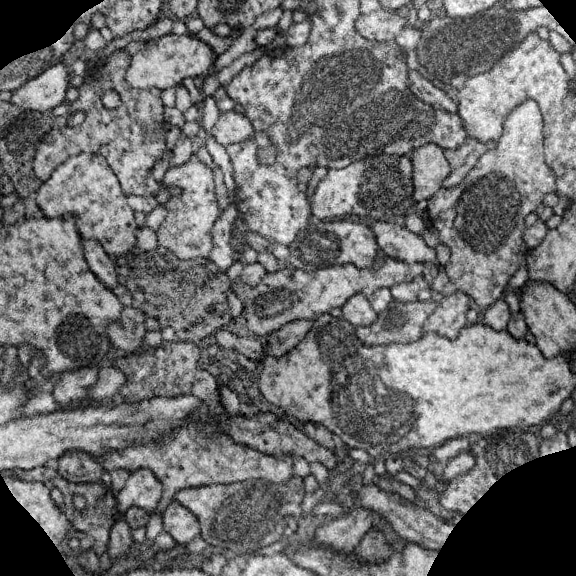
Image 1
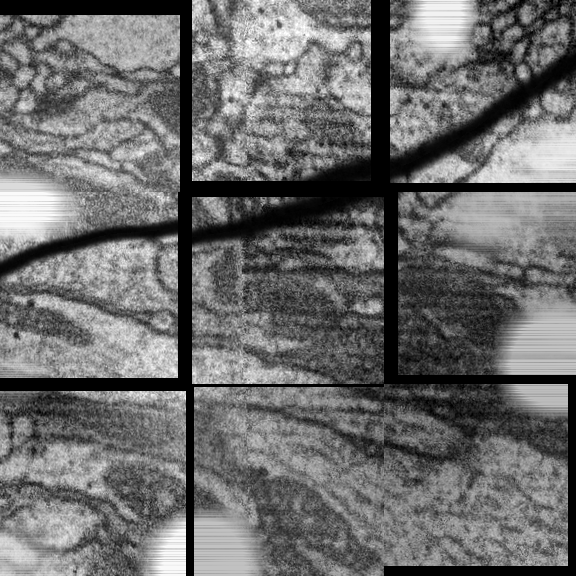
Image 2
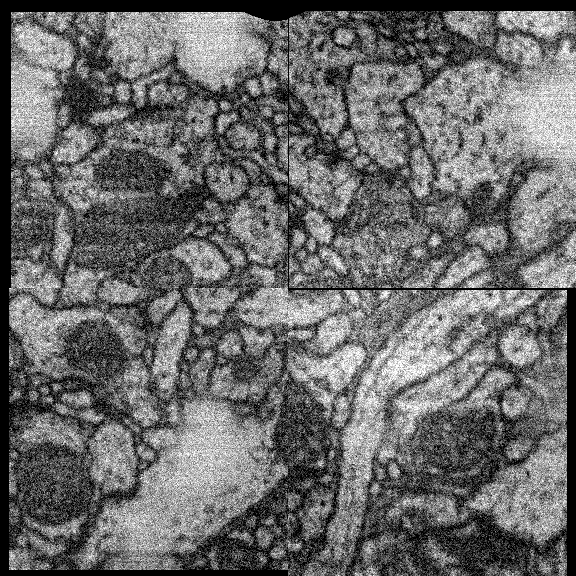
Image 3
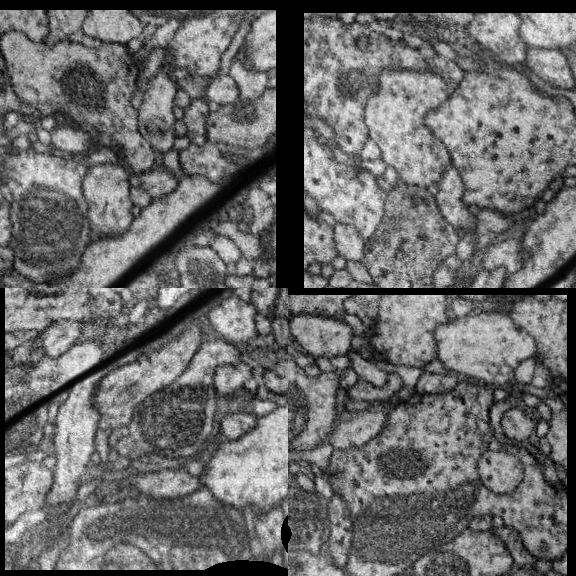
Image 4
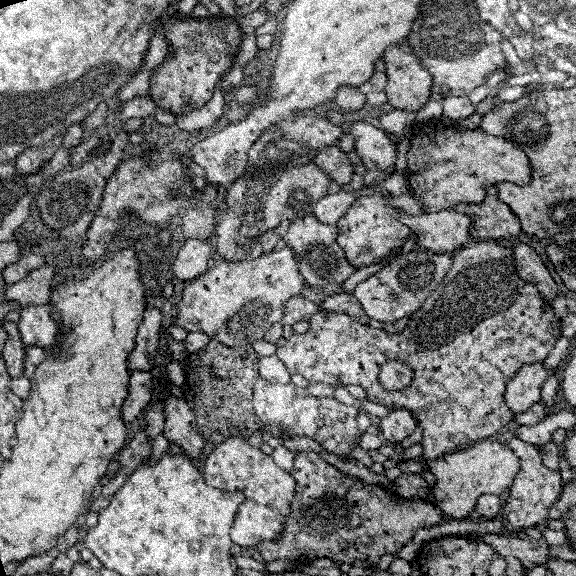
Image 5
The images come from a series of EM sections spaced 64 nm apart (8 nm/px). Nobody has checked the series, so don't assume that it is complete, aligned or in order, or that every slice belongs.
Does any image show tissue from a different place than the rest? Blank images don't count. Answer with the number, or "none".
2

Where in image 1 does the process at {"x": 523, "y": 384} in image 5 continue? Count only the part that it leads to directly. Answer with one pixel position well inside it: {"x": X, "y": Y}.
{"x": 383, "y": 26}

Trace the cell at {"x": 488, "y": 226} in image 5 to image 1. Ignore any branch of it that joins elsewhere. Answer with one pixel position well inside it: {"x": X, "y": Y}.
{"x": 464, "y": 158}

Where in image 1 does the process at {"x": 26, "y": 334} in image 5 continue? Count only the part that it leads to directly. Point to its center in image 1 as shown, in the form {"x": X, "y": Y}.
{"x": 142, "y": 490}

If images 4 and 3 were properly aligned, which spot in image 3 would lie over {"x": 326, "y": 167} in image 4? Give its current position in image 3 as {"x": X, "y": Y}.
{"x": 302, "y": 155}

